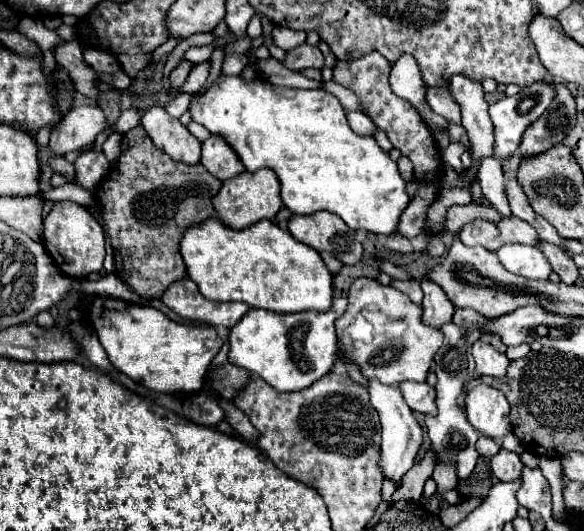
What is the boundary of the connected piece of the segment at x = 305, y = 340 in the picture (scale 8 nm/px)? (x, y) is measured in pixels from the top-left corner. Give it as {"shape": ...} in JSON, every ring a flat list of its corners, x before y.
{"shape":[[342,296,342,298,334,298,334,304,328,312,308,310,304,314,268,314,266,310,248,310,248,314,244,318,240,318,240,322,236,326,230,328,228,360,234,366,244,368,252,376,262,378,264,382,268,382,278,392,302,390,302,388,310,386,312,382,316,382,318,378,322,378,324,374,328,374,330,368,334,366,336,352,338,352,334,320,338,320,346,308,348,308,348,298]]}

